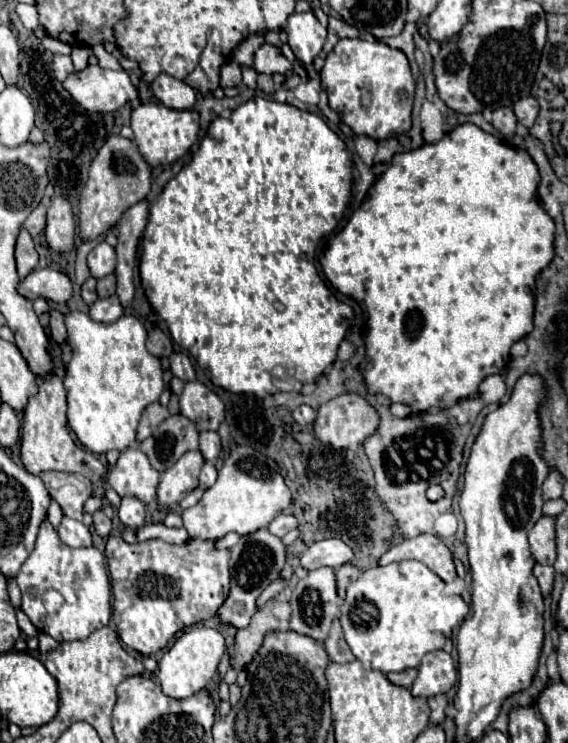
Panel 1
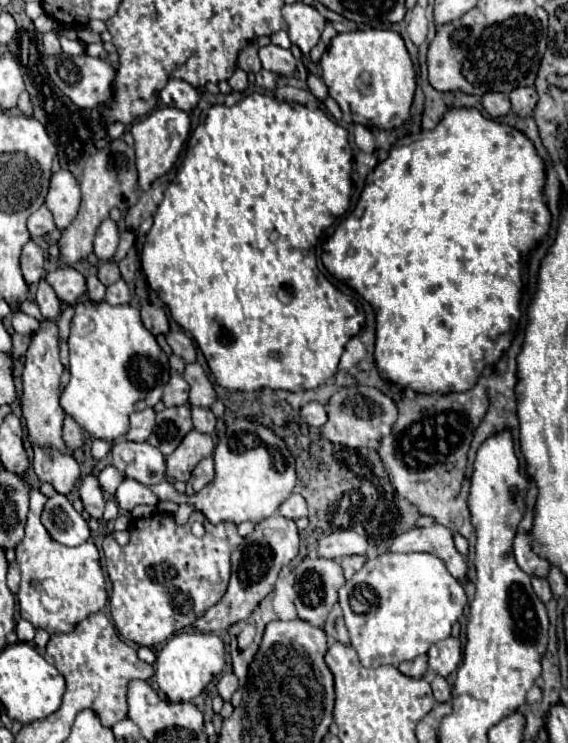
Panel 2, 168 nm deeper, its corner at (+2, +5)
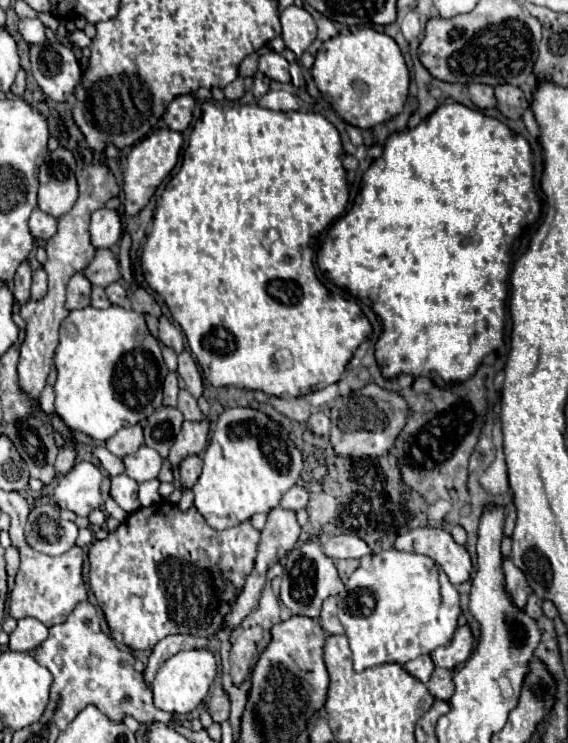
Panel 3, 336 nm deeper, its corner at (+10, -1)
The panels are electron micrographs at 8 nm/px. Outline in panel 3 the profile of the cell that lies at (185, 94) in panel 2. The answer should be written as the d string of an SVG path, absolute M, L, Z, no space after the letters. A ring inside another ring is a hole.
M193 96L175 98L169 104L169 108L167 108L165 116L163 116L163 122L175 132L183 132L193 120L193 106L195 106L195 98Z

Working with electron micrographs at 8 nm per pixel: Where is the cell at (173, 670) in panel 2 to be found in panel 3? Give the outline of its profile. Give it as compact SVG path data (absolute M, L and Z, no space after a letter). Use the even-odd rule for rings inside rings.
M209 650L177 652L167 662L163 662L157 670L157 676L153 682L153 704L159 710L171 712L175 716L191 714L205 700L205 696L215 680L215 674L217 674L217 664Z

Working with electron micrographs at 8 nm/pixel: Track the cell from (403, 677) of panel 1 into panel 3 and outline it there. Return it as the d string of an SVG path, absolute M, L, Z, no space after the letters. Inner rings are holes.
M429 654L419 656L419 658L415 658L415 660L409 660L409 662L403 664L403 666L407 668L409 674L413 674L415 678L419 678L421 682L429 682L431 672L435 670L435 664L433 664L433 660L431 660Z

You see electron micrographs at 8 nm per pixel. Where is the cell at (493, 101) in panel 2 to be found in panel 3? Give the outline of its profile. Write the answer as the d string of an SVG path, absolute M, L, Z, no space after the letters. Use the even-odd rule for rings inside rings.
M469 84L469 96L473 100L473 104L481 110L485 108L493 108L495 106L495 94L493 94L493 88L489 88L487 84Z

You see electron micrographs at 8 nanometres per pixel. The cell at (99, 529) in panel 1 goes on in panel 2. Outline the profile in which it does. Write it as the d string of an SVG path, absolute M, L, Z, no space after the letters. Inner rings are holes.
M85 476L85 478L81 478L77 490L79 490L81 500L83 500L83 504L85 504L85 510L91 514L91 518L101 520L101 518L103 518L105 500L103 500L103 492L101 492L101 488L99 488L97 478L95 478L95 476Z

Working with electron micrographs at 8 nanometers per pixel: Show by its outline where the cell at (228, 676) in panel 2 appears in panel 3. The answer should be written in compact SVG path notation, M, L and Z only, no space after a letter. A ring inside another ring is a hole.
M227 694L221 696L211 696L207 702L207 712L211 714L213 722L225 722L229 718L229 698Z

